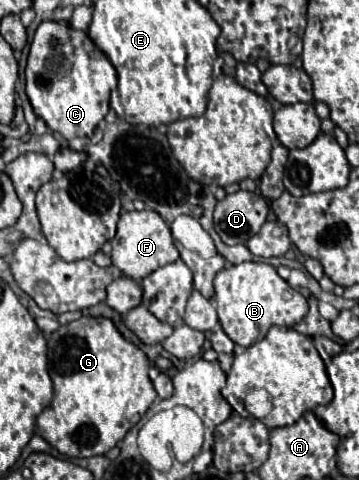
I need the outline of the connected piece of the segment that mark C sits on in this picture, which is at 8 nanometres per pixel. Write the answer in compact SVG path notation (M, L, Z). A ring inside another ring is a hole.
M45 21L37 27L35 39L31 43L25 75L27 75L27 97L33 105L35 115L43 119L49 129L59 133L67 141L75 137L83 137L83 139L93 137L95 127L109 111L109 93L113 87L117 87L115 67L105 57L105 53L95 47L89 35L85 31L77 31L55 21Z

